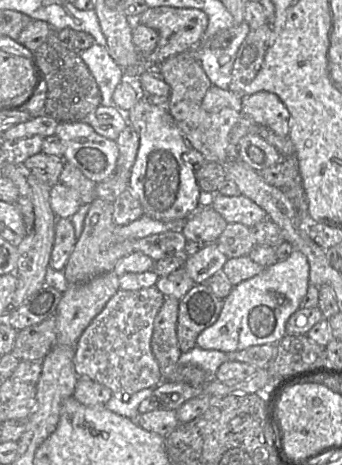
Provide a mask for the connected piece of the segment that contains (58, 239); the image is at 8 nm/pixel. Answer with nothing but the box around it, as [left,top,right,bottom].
[49,218,77,272]

